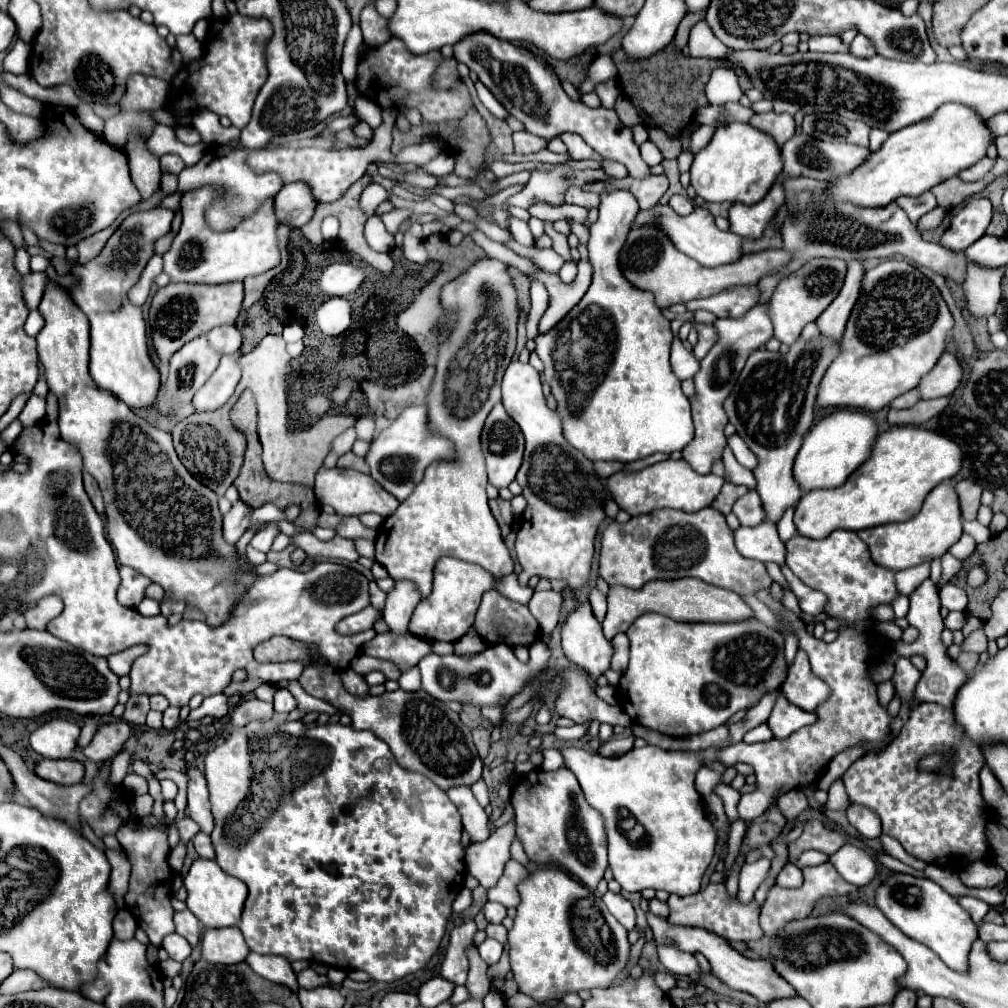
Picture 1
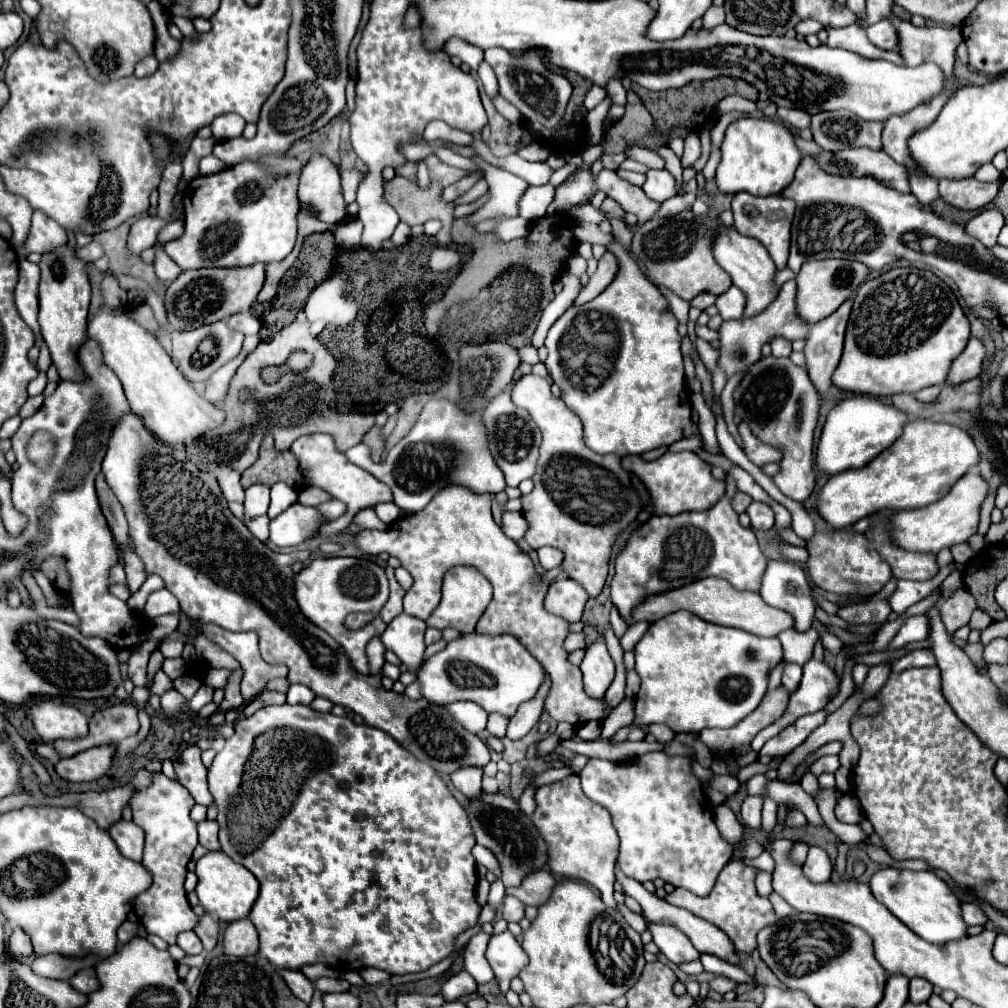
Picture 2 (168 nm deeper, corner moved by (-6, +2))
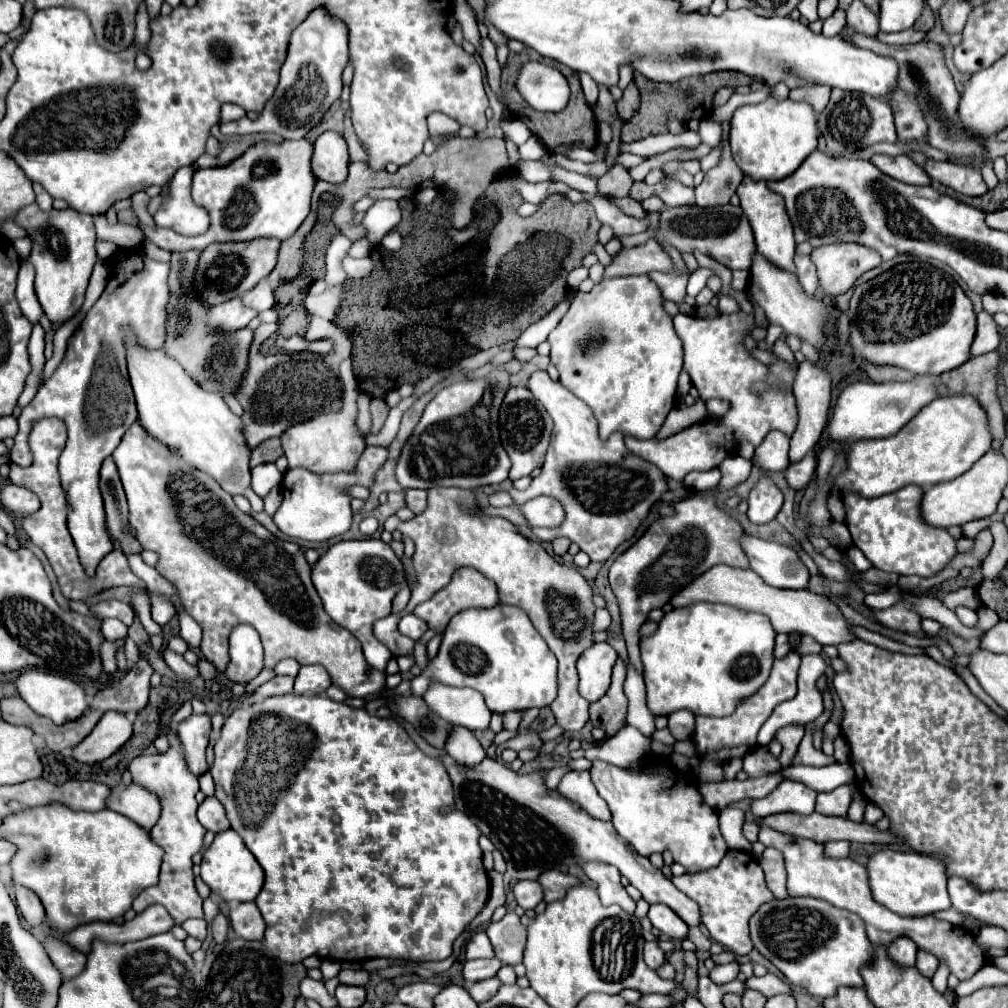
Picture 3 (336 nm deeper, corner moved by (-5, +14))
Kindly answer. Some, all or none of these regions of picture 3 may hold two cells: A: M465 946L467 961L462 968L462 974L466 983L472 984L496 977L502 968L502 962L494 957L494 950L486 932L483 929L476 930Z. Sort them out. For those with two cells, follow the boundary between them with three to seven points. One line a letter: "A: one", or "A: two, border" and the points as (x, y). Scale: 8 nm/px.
A: two, border (494, 957), (477, 958), (467, 961)

